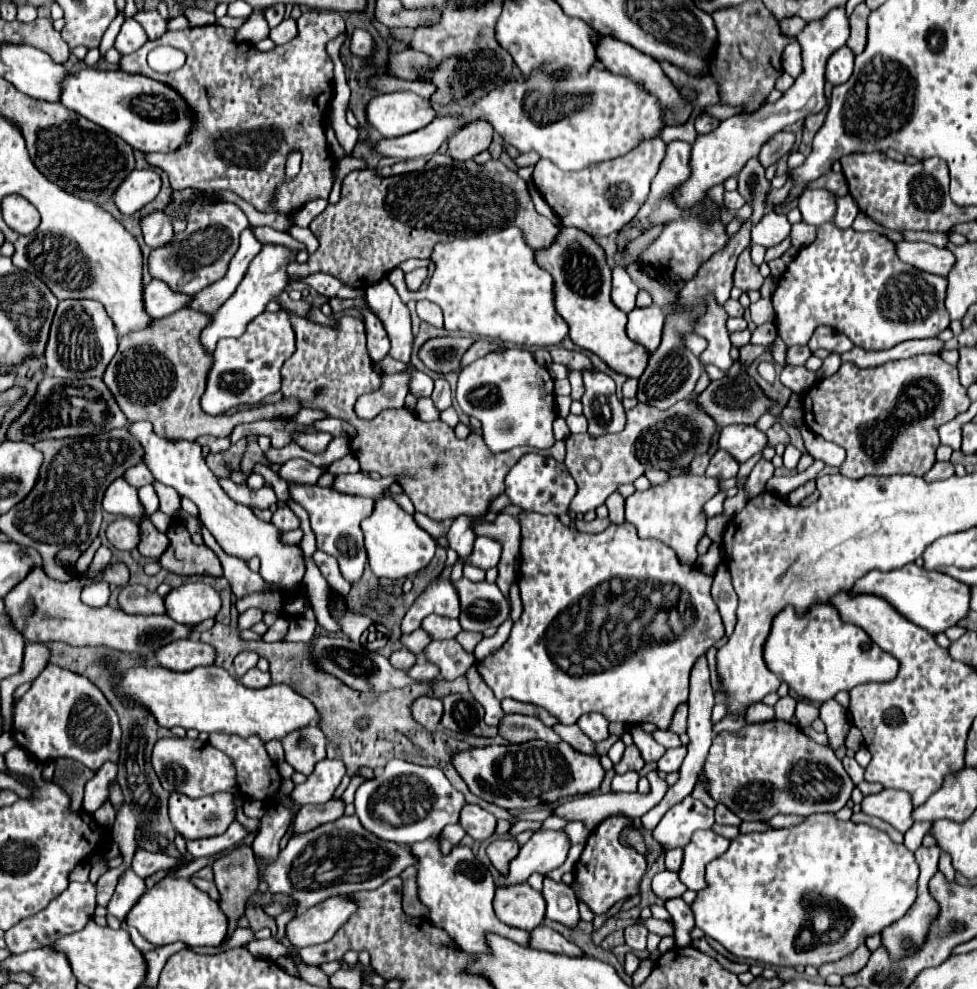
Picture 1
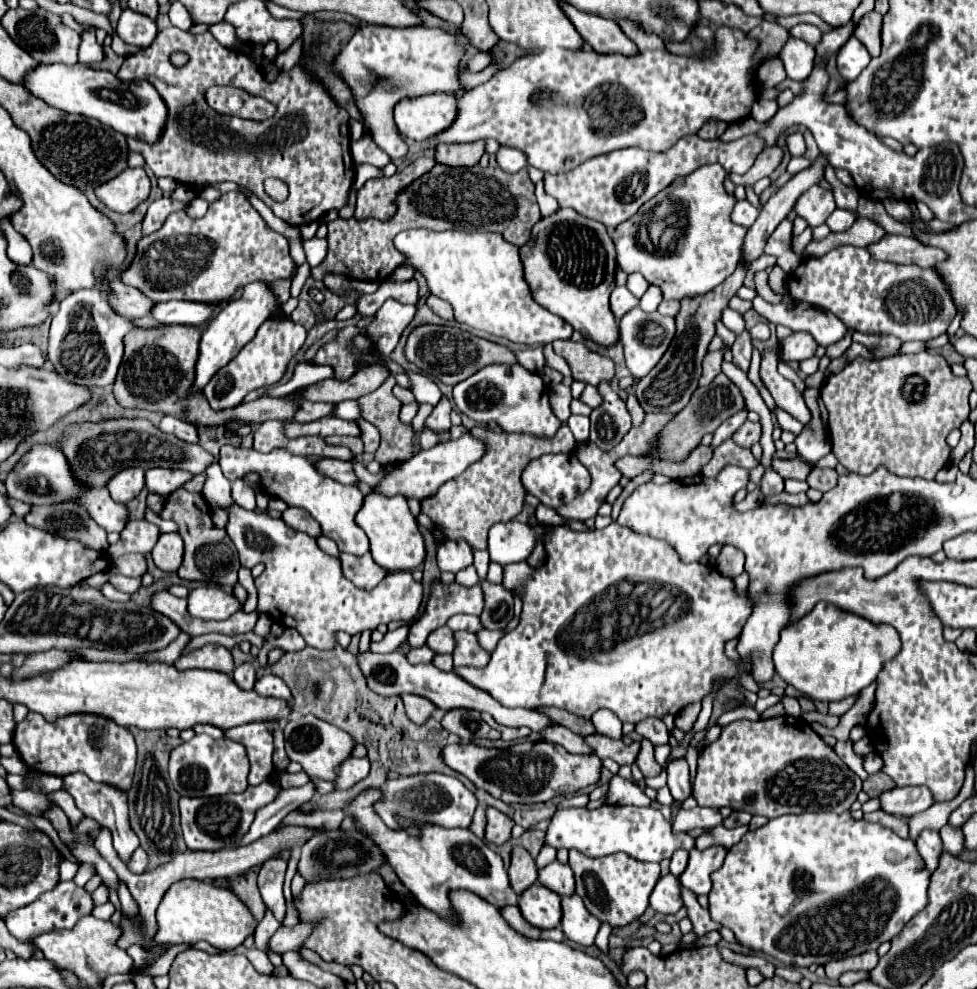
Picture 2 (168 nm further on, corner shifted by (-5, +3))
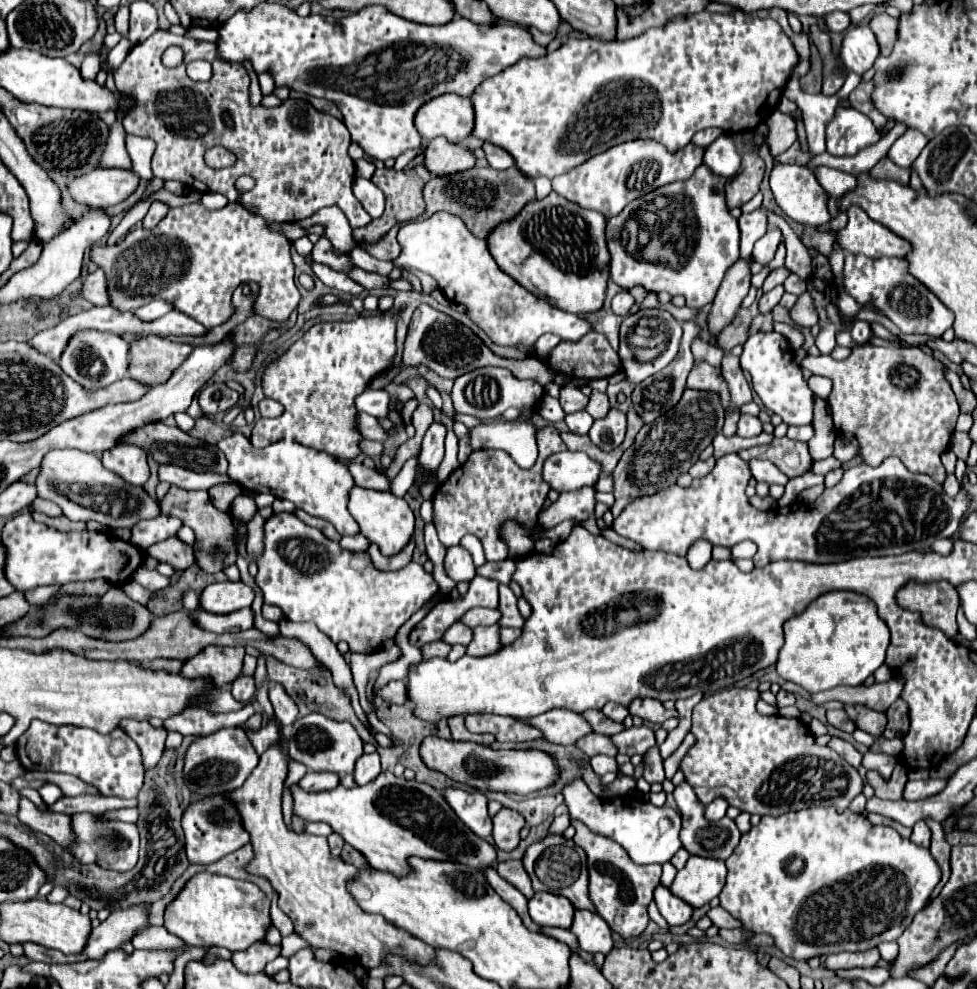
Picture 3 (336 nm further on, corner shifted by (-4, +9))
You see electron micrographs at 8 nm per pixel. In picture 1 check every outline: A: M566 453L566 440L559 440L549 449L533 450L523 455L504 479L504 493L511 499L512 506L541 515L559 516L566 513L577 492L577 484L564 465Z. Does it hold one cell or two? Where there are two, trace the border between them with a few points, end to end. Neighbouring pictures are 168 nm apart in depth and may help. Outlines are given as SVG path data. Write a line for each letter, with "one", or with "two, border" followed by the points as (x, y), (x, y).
A: two, border (536, 451), (550, 456), (563, 462)

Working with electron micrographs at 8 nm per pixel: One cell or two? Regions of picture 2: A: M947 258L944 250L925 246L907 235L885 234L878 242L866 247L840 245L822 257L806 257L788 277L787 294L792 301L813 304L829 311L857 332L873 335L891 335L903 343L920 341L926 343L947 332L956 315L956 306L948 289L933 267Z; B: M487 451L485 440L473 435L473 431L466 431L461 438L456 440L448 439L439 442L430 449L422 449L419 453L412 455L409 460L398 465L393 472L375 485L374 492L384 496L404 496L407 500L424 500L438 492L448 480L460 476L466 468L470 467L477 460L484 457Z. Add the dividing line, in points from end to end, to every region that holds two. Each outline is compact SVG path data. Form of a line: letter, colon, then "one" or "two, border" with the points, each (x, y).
A: two, border (864, 248), (875, 259), (932, 268)
B: one

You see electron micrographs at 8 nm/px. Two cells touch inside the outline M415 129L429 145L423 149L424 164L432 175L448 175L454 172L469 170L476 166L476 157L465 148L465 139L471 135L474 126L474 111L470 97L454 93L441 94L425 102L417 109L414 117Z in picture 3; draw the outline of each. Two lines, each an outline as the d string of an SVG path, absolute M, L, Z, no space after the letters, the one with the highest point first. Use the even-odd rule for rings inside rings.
M445 93L432 98L417 109L414 124L425 140L445 137L454 143L464 143L474 126L470 97Z
M438 137L429 141L428 144L423 149L425 154L424 164L432 175L454 174L454 172L469 170L469 168L476 166L476 157L471 150L465 148L464 143L454 143L445 139L445 137Z

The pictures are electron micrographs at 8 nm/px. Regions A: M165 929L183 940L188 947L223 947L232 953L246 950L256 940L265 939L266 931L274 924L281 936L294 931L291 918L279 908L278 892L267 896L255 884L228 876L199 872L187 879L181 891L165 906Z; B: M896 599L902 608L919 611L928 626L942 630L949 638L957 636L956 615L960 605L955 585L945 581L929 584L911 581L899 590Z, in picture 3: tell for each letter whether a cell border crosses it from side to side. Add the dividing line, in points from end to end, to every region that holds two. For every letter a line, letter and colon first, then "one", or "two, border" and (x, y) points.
A: two, border (270, 896), (269, 916), (272, 923)
B: one

